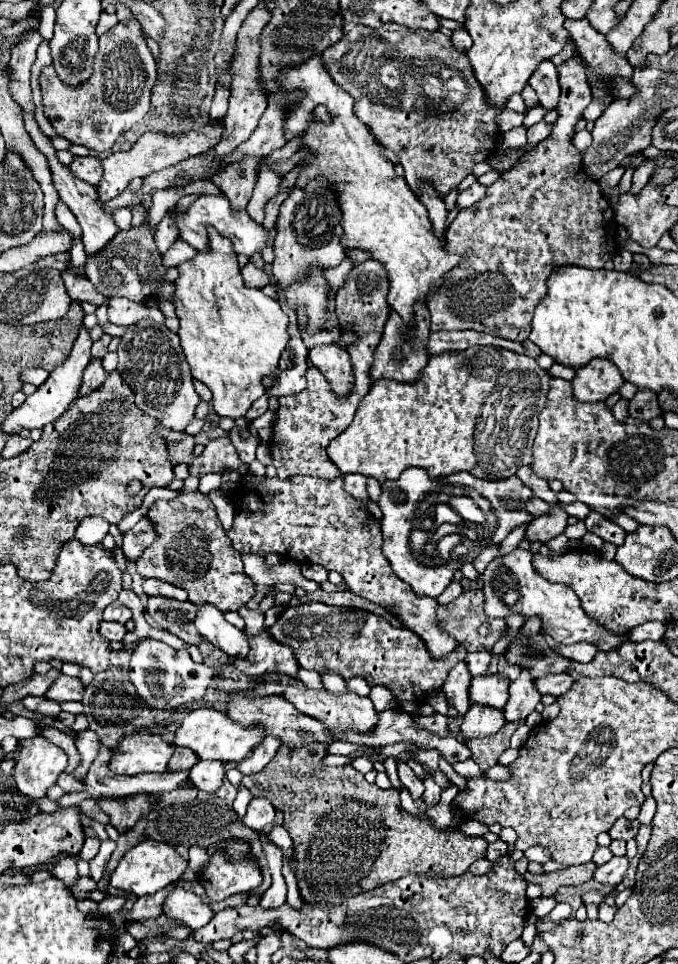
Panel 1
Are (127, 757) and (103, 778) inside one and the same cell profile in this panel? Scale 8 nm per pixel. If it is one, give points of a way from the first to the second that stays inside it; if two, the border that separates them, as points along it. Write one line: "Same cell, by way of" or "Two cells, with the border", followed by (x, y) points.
Two cells, with the border (114, 750), (114, 755), (111, 757), (108, 766), (116, 774), (135, 776), (141, 773), (162, 773), (167, 771)

